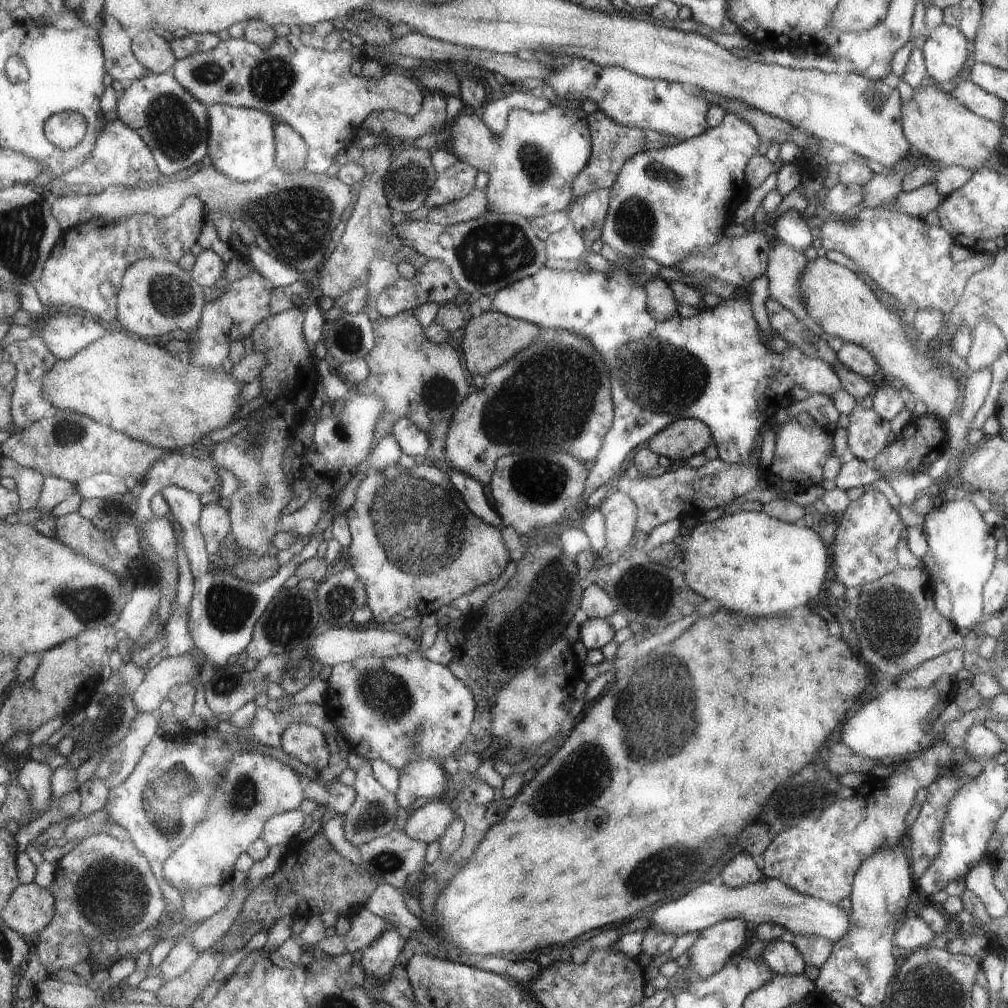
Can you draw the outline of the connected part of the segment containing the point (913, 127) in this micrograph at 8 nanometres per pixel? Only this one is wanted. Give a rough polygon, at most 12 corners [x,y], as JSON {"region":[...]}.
{"region":[[927,84],[900,104],[912,149],[986,167],[1005,131]]}

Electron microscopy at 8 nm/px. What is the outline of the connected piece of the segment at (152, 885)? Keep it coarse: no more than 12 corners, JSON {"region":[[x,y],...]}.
{"region":[[82,840],[48,888],[37,958],[53,976],[90,946],[161,922],[146,855]]}

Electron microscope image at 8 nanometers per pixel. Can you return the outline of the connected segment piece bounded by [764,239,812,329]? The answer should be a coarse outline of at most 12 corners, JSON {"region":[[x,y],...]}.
{"region":[[774,239],[764,275],[768,297],[809,329],[798,289],[806,258]]}

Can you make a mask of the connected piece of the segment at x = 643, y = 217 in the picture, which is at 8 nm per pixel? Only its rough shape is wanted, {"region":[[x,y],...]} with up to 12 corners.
{"region":[[736,114],[620,170],[600,240],[663,266],[749,194]]}

